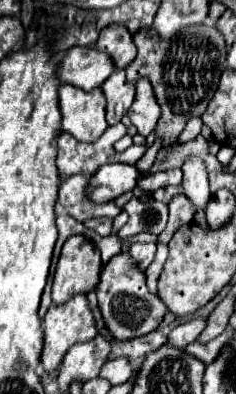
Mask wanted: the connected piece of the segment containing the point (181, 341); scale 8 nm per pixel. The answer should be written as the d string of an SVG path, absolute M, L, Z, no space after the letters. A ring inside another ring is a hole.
M193 317L191 321L185 321L185 323L177 325L169 333L169 343L173 347L177 347L177 349L183 349L185 345L193 343L201 335L201 331L205 329L205 325L207 325L207 319L205 317Z

